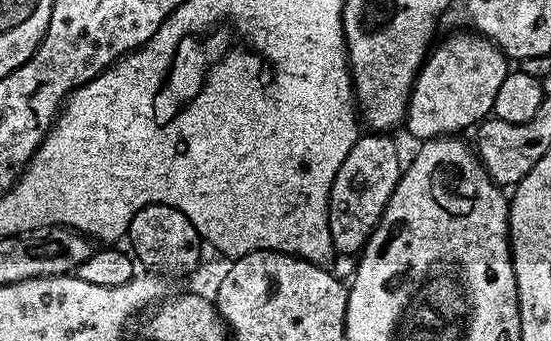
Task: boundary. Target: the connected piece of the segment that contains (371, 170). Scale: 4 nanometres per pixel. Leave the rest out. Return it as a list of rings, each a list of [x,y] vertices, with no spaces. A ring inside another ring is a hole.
[[[371,132],[361,135],[337,171],[329,196],[329,233],[337,255],[361,251],[402,176],[404,160],[398,157],[398,144],[392,137]]]

